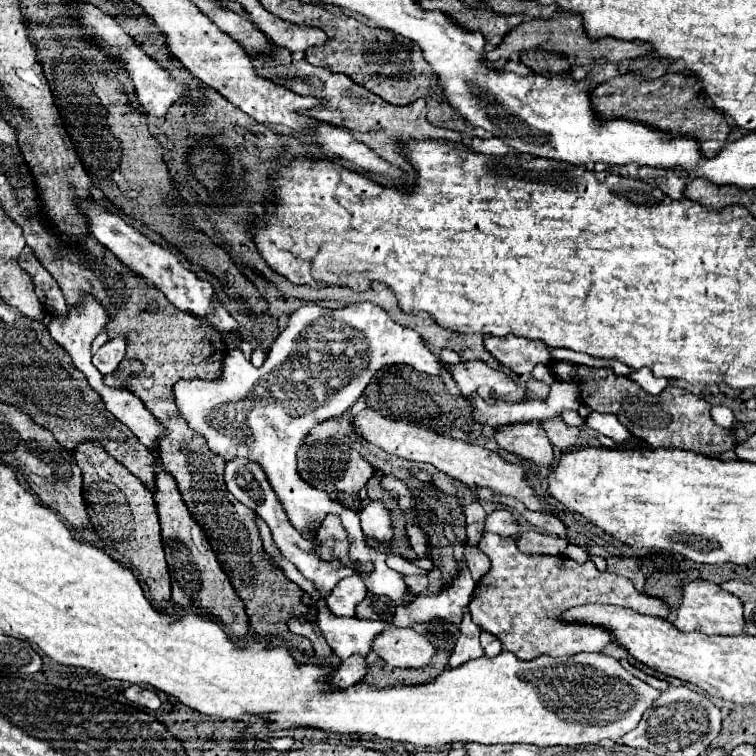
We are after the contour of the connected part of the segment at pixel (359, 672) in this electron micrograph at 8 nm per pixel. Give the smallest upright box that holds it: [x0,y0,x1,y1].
[330,654,368,688]

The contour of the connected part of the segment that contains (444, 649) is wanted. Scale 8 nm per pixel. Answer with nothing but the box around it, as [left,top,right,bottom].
[364,636,452,688]

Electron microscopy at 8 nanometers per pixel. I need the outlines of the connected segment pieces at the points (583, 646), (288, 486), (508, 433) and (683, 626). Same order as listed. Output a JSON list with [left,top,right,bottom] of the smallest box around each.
[[470,532,670,660],[174,302,444,604],[496,422,554,468],[674,580,744,636]]

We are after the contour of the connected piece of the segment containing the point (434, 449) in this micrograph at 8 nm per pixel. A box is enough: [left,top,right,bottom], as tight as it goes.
[352,408,544,512]

